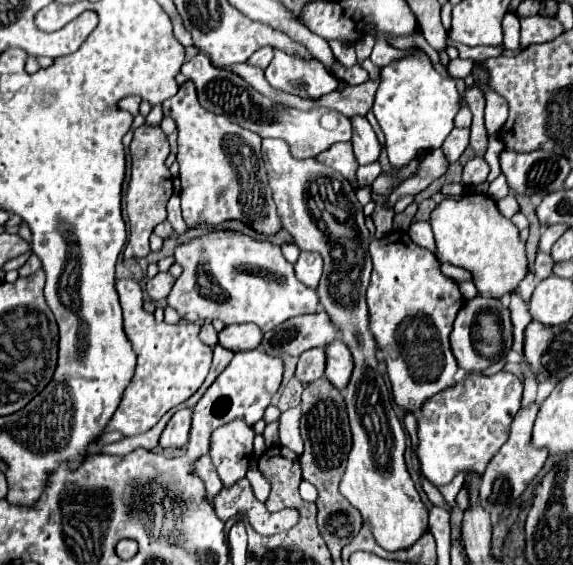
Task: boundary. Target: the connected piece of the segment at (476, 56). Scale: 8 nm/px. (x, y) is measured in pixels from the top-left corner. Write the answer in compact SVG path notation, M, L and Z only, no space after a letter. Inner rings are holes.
M447 34L447 46L456 47L459 51L459 57L464 59L472 59L474 61L483 61L491 57L501 56L504 51L504 46L500 45L497 47L492 46L476 46L468 47L466 45L453 42Z

